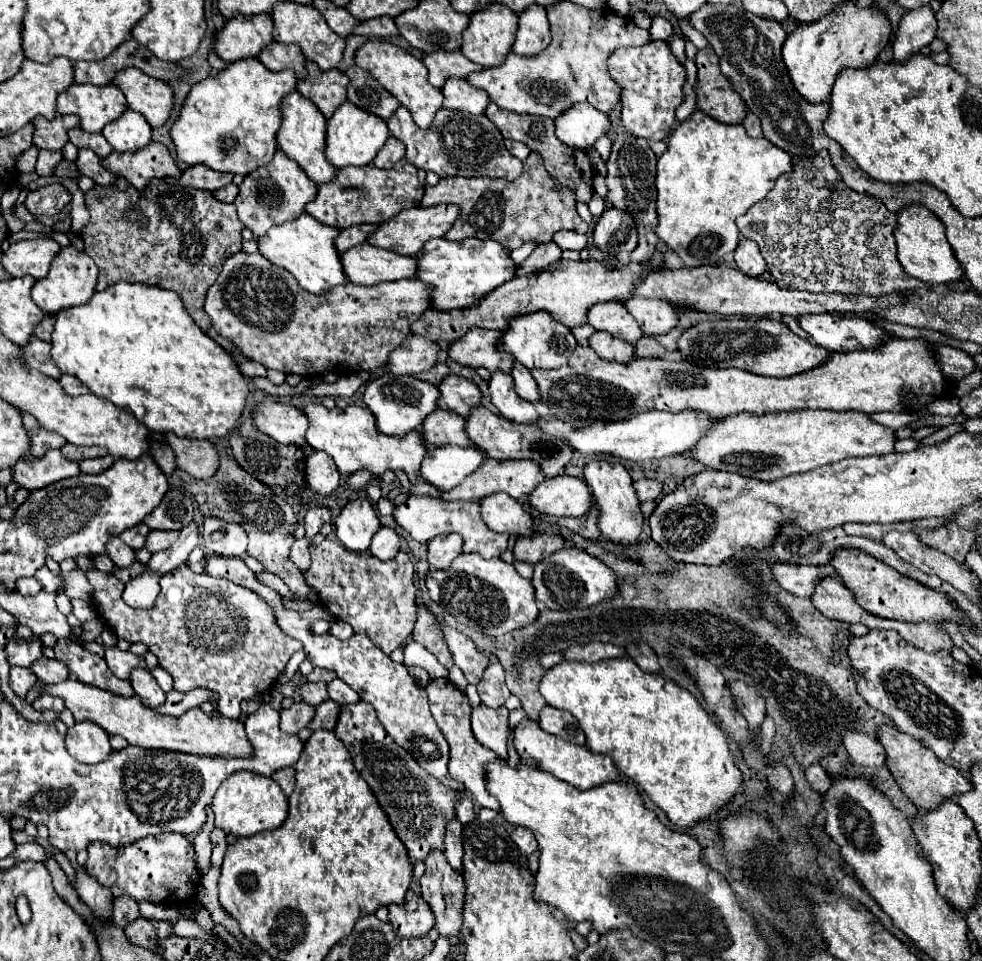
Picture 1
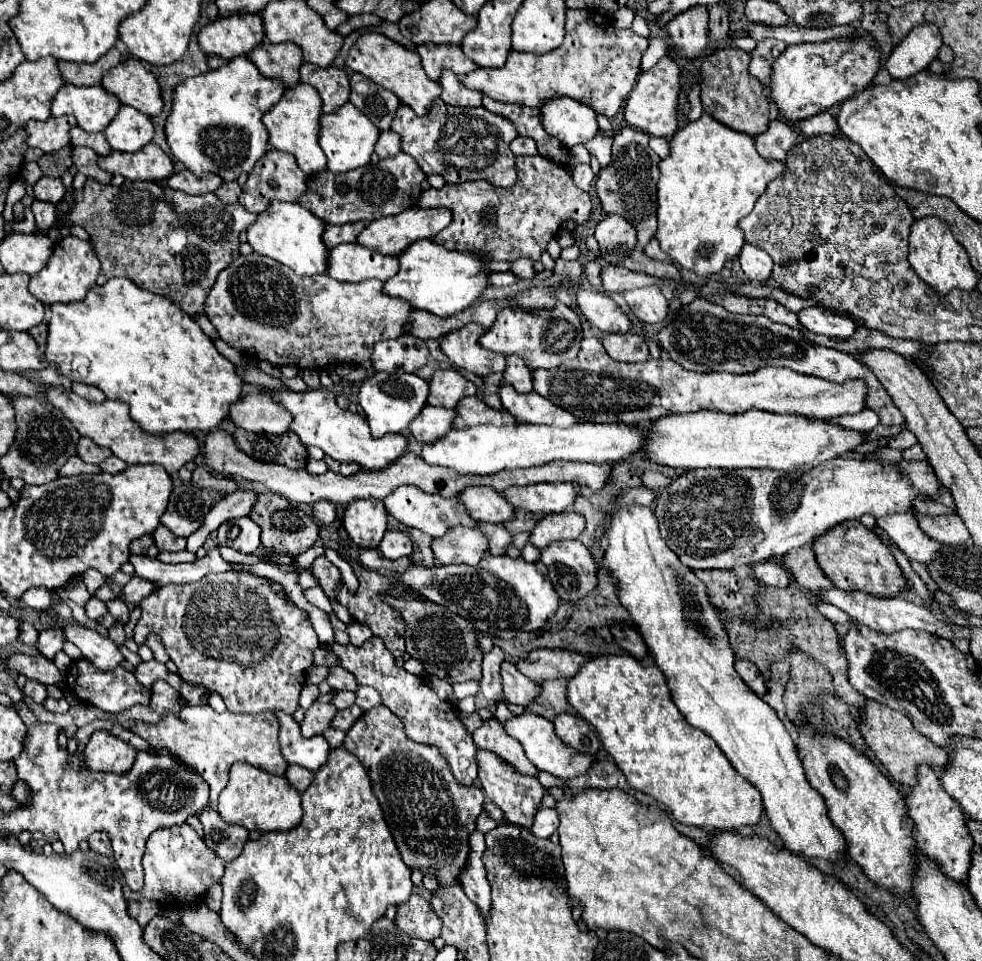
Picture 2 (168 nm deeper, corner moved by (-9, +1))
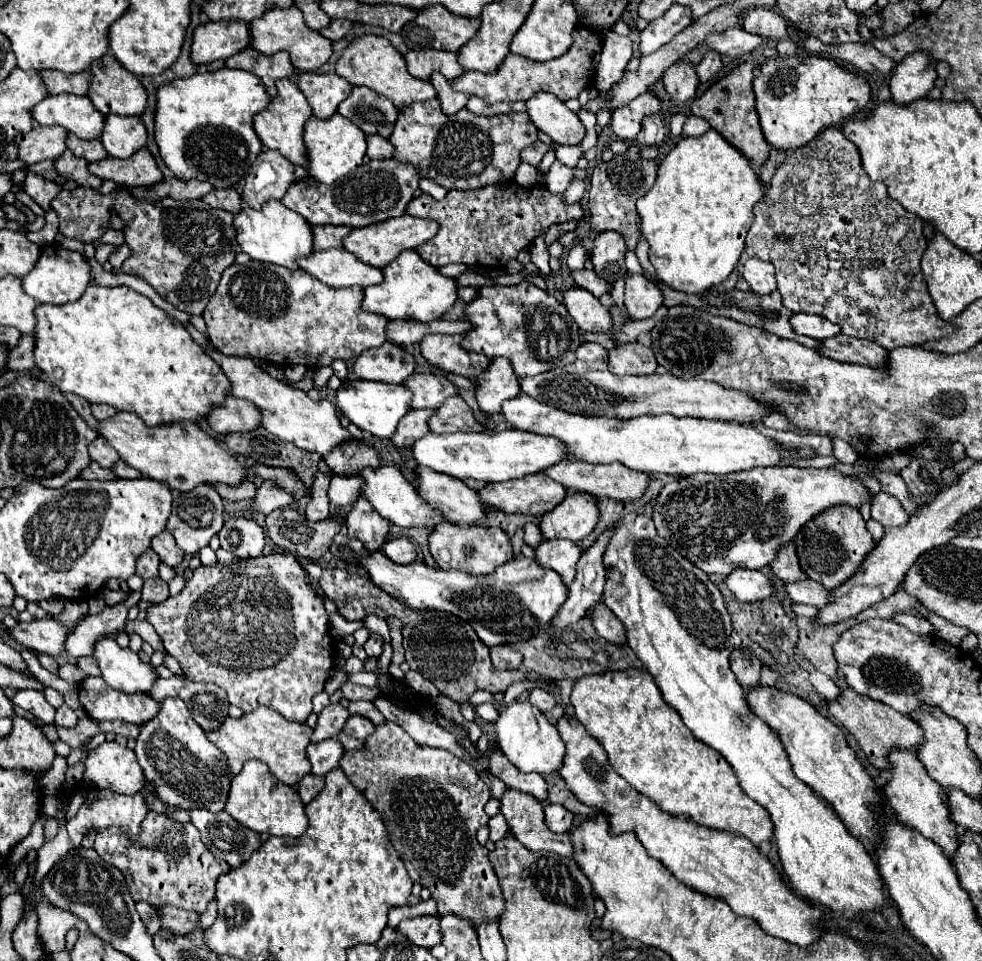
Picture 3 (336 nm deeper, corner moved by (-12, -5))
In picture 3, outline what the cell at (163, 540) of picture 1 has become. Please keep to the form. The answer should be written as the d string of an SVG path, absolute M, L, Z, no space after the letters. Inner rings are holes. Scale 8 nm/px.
M162 531L160 535L156 535L152 539L152 549L160 555L160 559L166 565L172 565L172 567L178 567L184 561L184 557L186 557L186 553L178 549L174 537L168 531Z

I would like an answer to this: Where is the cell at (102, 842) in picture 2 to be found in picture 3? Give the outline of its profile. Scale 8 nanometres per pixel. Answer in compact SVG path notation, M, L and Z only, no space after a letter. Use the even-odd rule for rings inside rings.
M154 811L142 823L140 843L130 843L116 827L100 831L94 841L100 857L118 867L128 885L134 901L148 901L154 907L176 905L196 913L204 913L214 899L216 881L230 869L228 863L216 859L200 841L200 833L192 823L178 823Z

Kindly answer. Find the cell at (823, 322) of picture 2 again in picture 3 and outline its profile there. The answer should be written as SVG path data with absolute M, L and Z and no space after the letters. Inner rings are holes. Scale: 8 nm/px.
M794 313L792 315L792 327L796 333L808 335L808 337L818 339L818 341L836 337L836 333L840 333L840 327L830 323L826 317L808 315L808 313Z

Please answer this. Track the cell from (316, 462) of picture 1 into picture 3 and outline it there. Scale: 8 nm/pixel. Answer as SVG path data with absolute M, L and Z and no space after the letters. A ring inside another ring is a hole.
M354 441L348 445L340 445L324 461L332 473L352 477L352 475L360 475L364 467L376 469L380 465L380 455L370 447L370 443L362 441L360 445L360 441Z

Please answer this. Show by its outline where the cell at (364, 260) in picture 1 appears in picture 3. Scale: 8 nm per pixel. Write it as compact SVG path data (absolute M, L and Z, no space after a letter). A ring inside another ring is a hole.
M330 249L330 251L316 251L310 257L298 261L304 271L328 283L328 287L370 287L384 281L382 269L364 265L358 257L348 253L346 249Z

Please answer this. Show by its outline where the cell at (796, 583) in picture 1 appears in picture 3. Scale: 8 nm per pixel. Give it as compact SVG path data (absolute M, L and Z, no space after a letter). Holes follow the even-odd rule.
M734 569L726 577L728 589L736 595L742 603L760 601L764 597L770 597L774 593L774 585L768 575L762 571L750 571L750 569Z

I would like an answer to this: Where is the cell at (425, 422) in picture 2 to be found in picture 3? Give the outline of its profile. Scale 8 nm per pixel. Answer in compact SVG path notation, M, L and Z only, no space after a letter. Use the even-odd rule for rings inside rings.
M412 409L402 421L396 433L392 435L392 443L398 447L410 447L414 445L420 437L428 435L428 419L434 415L434 409Z

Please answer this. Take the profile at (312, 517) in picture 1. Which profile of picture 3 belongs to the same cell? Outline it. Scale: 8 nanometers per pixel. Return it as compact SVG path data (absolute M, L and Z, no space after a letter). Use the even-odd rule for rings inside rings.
M318 471L312 483L312 497L306 505L306 517L310 521L326 521L330 519L330 503L326 497L326 489L330 485L330 477L328 473Z

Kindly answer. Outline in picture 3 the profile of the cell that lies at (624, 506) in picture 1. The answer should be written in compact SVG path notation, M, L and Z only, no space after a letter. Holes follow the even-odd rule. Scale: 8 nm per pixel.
M634 517L630 525L616 527L614 537L604 551L604 567L608 577L604 585L604 601L608 609L624 623L628 645L652 673L664 701L680 713L686 727L700 741L716 749L732 765L740 787L770 813L782 869L788 875L794 893L818 905L826 905L832 911L862 913L880 909L886 893L874 857L862 841L854 839L846 831L836 811L792 773L788 755L780 745L780 737L776 737L776 733L772 733L772 729L768 729L768 725L764 725L764 721L752 713L746 699L746 689L730 671L730 655L734 651L730 635L732 623L718 587L676 549L666 547L666 541L658 537L650 517Z

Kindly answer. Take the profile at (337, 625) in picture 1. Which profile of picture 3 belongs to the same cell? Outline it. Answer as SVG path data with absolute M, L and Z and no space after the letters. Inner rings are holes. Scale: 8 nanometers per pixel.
M370 633L370 637L368 637L368 641L364 643L364 651L368 653L368 655L372 655L372 657L378 657L380 653L382 653L382 637L378 635L378 633Z

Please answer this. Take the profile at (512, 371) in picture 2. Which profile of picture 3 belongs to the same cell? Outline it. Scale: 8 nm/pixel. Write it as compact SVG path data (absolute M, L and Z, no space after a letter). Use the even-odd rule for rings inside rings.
M506 357L492 359L490 367L474 381L476 399L484 413L498 413L504 401L522 393L520 381L512 369L512 363Z

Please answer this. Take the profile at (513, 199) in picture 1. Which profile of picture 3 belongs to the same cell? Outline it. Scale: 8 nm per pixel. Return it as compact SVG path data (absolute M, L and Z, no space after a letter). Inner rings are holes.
M510 181L504 187L484 187L476 191L450 189L442 201L436 201L430 195L422 193L408 203L406 213L414 217L428 217L440 223L440 231L436 233L436 237L416 247L424 261L434 267L444 267L450 263L472 263L490 269L502 269L508 261L516 259L520 249L528 249L528 245L532 245L536 237L546 235L552 225L580 221L584 217L584 209L580 203L568 205L560 193L550 193L546 187L538 187L538 195L536 189L520 191L516 181ZM492 201L504 201L502 213L496 205L490 207Z

